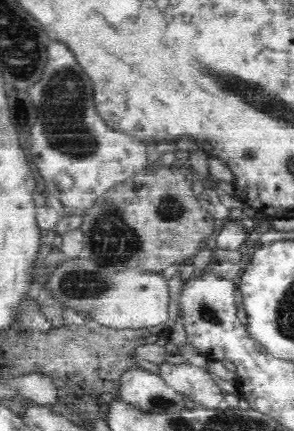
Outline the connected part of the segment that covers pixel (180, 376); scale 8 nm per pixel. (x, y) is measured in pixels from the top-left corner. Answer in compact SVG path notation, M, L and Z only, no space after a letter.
M192 364L159 365L159 376L176 391L188 395L198 406L218 408L224 392L218 388L208 371Z

